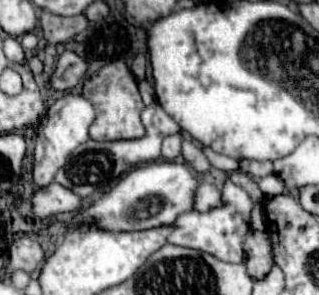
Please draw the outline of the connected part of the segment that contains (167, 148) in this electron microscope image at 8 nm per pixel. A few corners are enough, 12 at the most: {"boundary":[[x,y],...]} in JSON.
{"boundary":[[170,135],[162,143],[162,157],[174,161],[180,155],[182,137]]}

